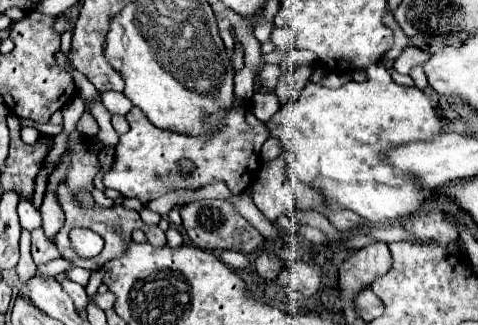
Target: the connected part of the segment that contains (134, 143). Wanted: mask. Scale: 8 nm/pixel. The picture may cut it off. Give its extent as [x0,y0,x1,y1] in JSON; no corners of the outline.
[102,103,270,203]

